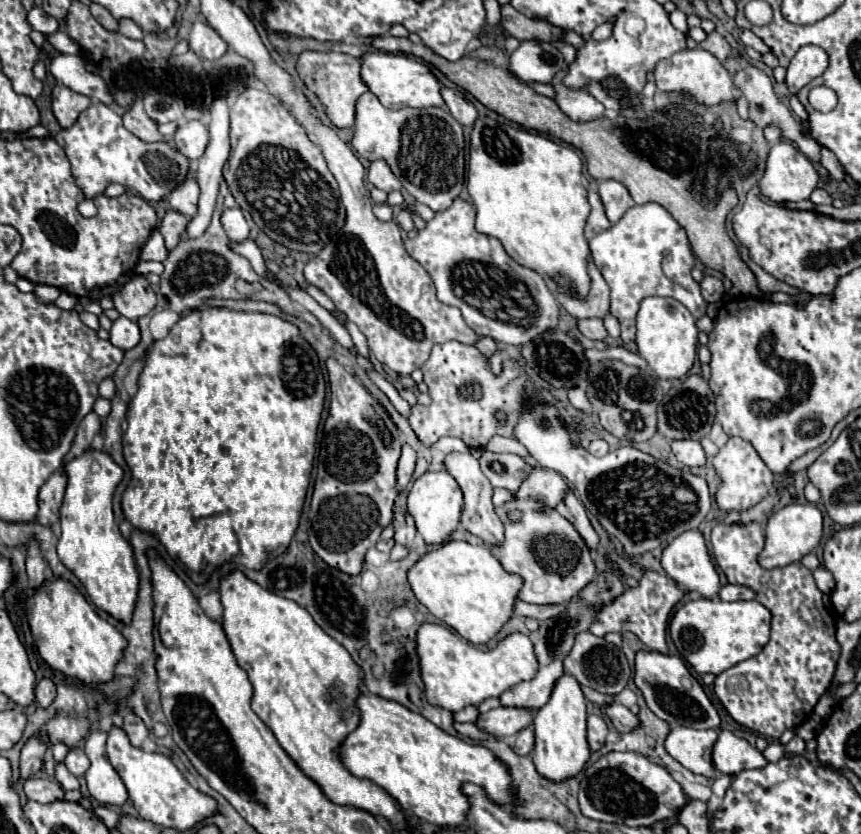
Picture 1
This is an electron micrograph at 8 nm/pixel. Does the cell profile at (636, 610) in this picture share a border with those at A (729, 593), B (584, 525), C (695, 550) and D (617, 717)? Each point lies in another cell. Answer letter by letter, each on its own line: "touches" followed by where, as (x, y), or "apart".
A: apart
B: apart
C: touches (674, 581)
D: apart

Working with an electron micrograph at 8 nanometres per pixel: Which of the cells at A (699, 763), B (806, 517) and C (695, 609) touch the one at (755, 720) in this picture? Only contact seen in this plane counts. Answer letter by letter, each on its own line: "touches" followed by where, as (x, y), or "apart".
A: apart
B: touches (763, 548)
C: touches (763, 647)

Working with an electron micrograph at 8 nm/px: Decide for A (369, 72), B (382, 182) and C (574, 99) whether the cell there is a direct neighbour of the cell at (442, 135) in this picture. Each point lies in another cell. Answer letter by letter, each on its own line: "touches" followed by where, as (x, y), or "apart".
A: touches (403, 107)
B: touches (390, 171)
C: apart

